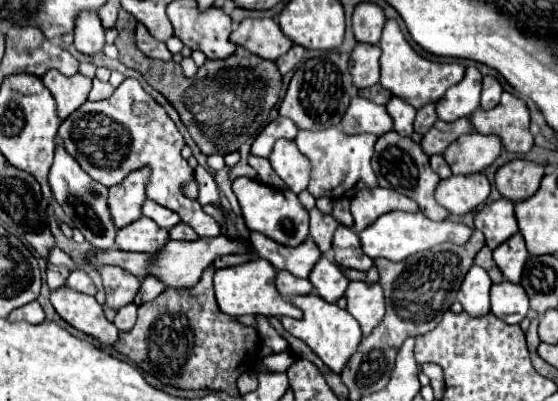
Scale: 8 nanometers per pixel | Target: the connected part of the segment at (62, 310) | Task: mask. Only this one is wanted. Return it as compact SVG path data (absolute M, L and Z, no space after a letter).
M61 287L51 293L51 303L55 311L77 331L99 339L103 345L117 341L117 327L105 317L105 311L95 297Z

